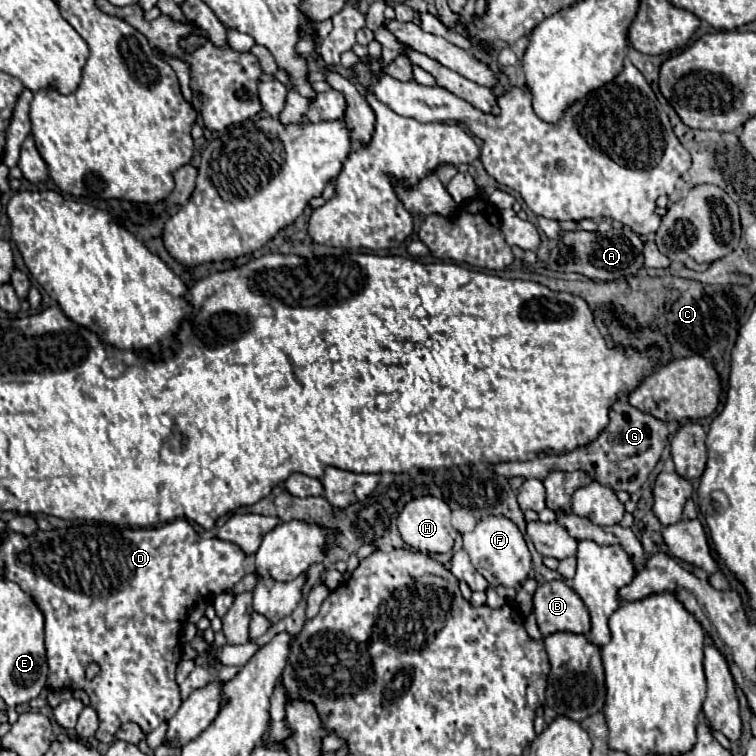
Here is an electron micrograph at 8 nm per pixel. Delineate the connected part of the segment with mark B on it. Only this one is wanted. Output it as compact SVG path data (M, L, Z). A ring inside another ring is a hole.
M546 581L538 585L534 593L534 615L544 637L556 631L590 631L590 615L586 605L564 581Z

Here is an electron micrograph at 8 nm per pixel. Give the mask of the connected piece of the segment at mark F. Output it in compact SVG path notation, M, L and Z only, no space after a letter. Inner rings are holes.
M484 517L476 523L474 531L462 533L462 541L464 541L464 551L470 555L472 565L492 587L496 585L516 587L528 577L528 571L532 567L532 557L520 529L510 519Z

